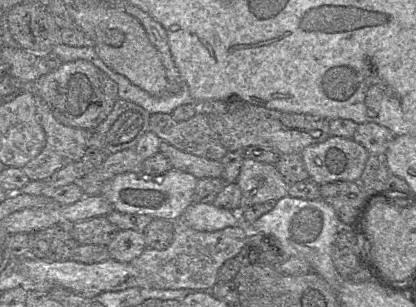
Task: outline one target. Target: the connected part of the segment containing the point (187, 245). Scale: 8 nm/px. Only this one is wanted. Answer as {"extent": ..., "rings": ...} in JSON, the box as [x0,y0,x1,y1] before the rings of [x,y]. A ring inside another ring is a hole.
{"extent":[131,218,249,291],"rings":[[[181,218],[174,221],[173,240],[166,249],[146,248],[131,264],[145,278],[149,288],[210,291],[218,282],[222,265],[239,254],[249,233],[244,224],[213,232],[197,231]]]}

